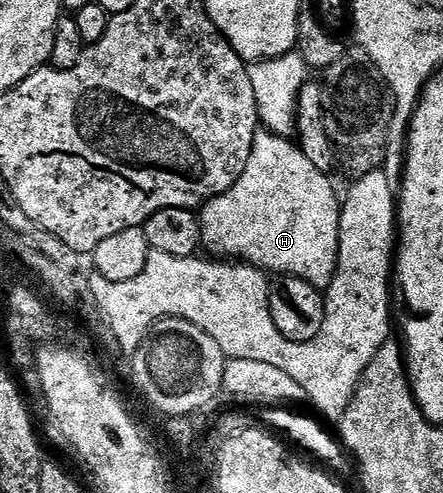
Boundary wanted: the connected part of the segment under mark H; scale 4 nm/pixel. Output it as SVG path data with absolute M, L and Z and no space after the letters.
M260 131L241 179L202 206L202 248L216 258L242 259L268 274L288 273L326 290L337 267L341 204L331 179L309 163L294 140Z

